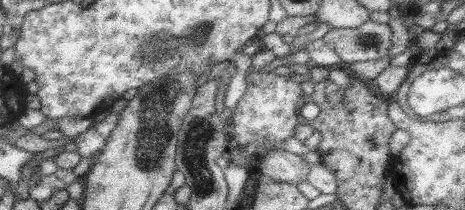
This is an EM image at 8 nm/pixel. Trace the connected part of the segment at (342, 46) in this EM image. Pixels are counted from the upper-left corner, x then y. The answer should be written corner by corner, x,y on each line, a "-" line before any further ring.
368,20
358,27
332,28
323,40
335,49
344,66
388,55
391,28
388,24

